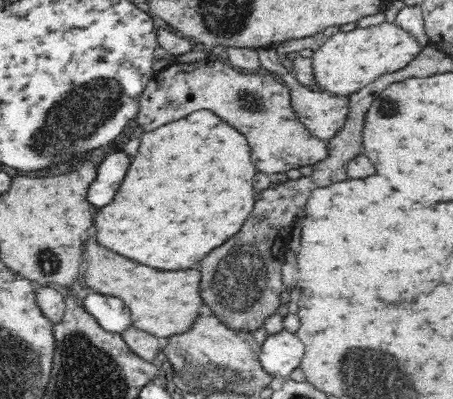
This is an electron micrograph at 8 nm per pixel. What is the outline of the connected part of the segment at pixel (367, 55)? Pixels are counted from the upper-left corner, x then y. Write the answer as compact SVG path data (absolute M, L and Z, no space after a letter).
M379 23L351 31L338 31L328 38L312 55L316 84L330 94L350 97L361 87L372 83L382 74L406 67L423 47L416 37L393 23Z

